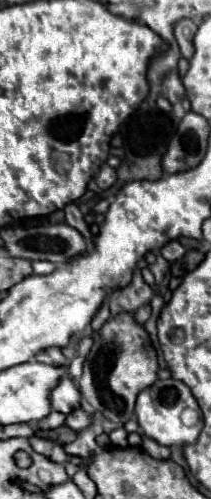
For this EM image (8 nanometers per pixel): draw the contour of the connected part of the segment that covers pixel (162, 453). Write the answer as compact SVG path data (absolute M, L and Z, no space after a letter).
M143 435L143 443L141 443L141 447L143 447L153 459L159 459L159 461L169 459L169 455L171 455L171 451L169 451L165 445L159 445L157 441L149 439L147 435Z

